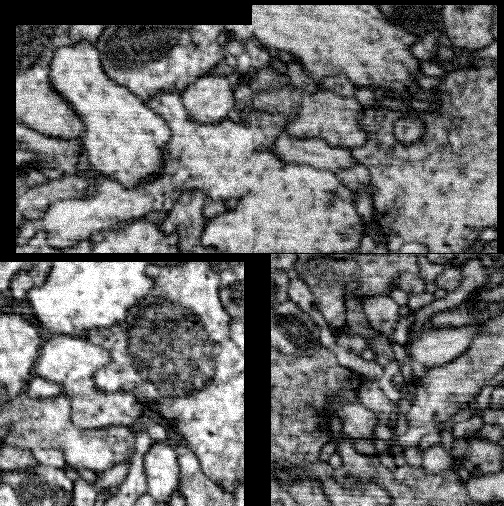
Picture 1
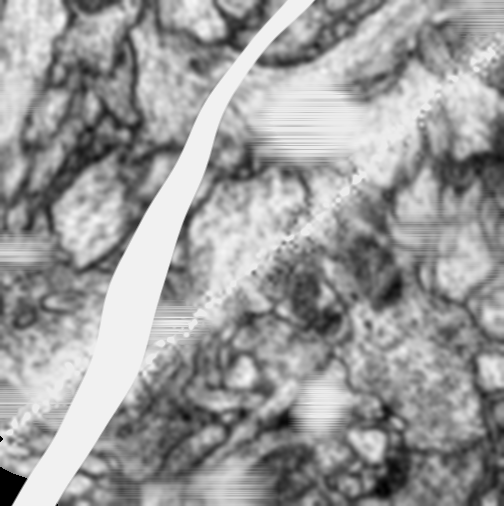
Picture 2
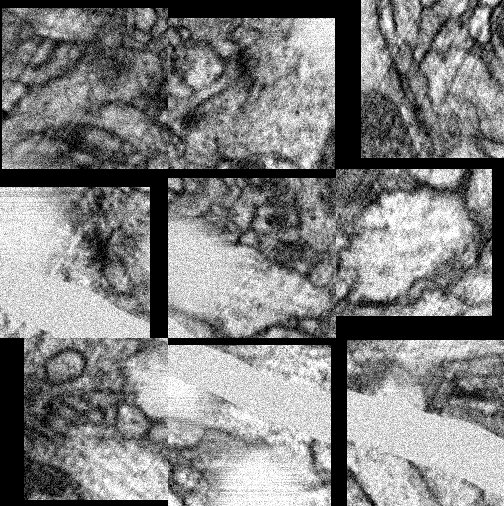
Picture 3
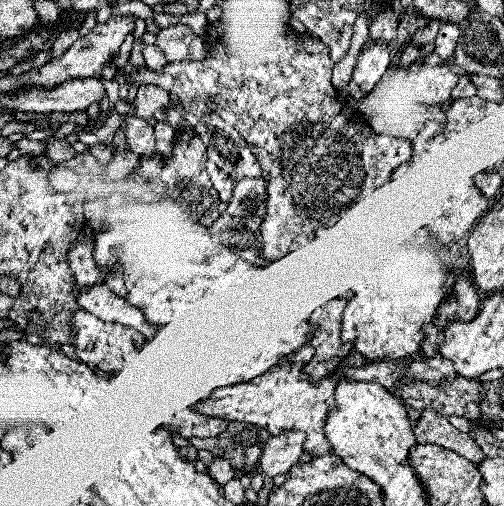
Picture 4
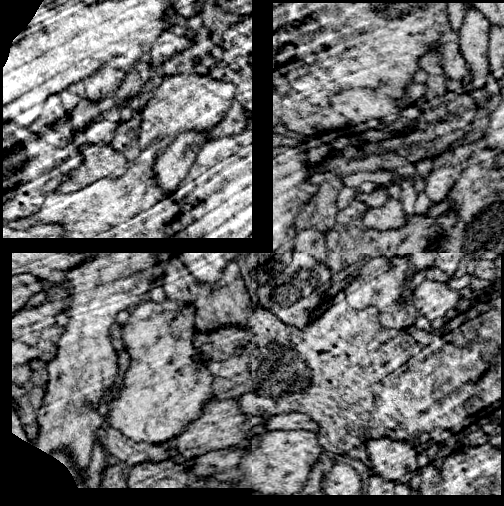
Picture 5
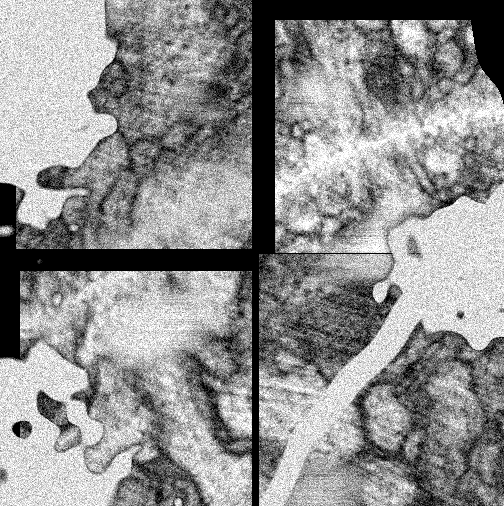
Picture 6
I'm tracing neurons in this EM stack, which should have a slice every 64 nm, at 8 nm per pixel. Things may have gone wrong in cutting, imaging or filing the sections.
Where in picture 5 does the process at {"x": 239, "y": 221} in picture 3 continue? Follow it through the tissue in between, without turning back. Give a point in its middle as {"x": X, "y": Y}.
{"x": 311, "y": 246}

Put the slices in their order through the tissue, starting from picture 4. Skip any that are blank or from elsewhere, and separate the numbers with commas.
4, 1, 3, 6, 5, 2

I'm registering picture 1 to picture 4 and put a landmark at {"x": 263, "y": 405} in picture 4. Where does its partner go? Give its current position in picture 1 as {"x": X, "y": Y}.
{"x": 242, "y": 149}

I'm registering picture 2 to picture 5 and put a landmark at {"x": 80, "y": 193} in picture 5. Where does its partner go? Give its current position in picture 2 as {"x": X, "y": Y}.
{"x": 138, "y": 65}

